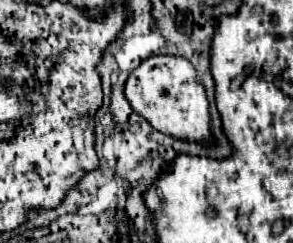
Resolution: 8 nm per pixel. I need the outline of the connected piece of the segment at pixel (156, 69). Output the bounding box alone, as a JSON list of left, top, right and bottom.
[125,56,209,142]

